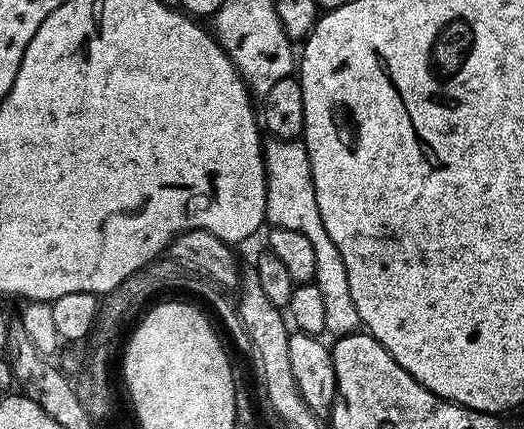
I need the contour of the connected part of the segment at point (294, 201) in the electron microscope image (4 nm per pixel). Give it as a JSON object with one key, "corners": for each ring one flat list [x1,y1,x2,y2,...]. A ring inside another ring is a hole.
{"corners":[[266,139,263,144,265,153,265,177,267,178,267,210,265,219,274,228,286,228,304,234,315,246,315,266,317,274,315,283,319,286,319,294,323,294,327,326,325,332,330,337,349,336,362,327,359,310,355,310,355,302,351,299,351,285,347,282,347,266,343,266,343,258,339,258,339,250,335,250,335,242,331,242,326,228,323,227,323,218,319,218,319,202,315,202,315,182,311,178,311,162,300,139,274,140]]}

